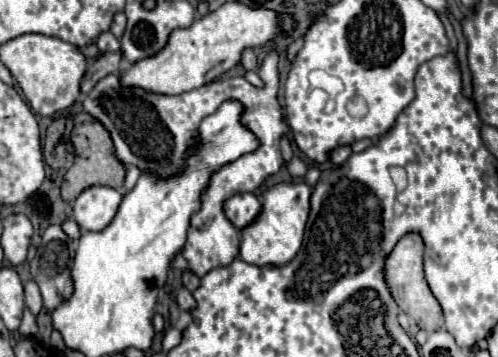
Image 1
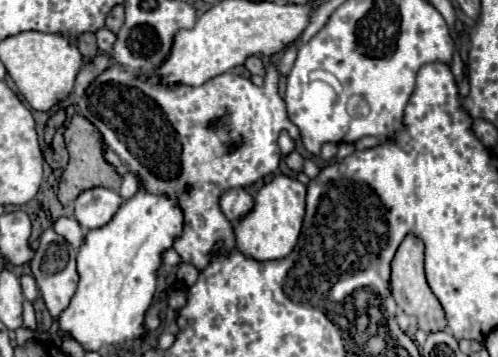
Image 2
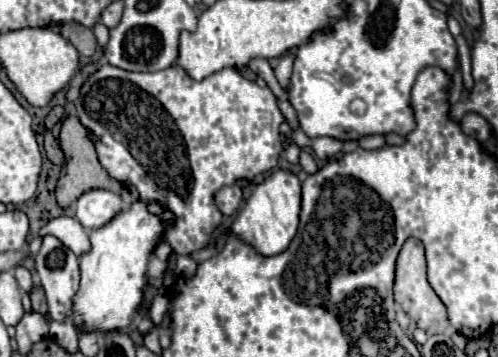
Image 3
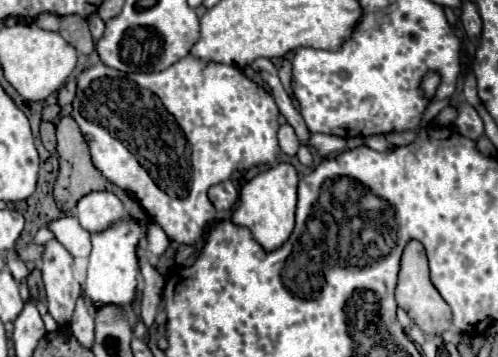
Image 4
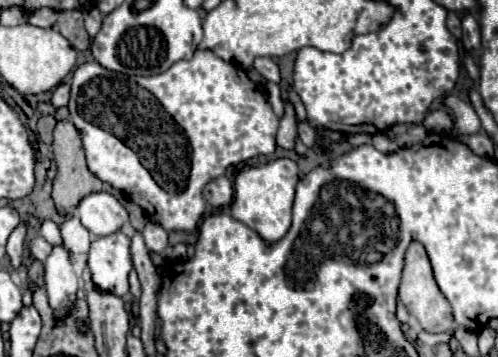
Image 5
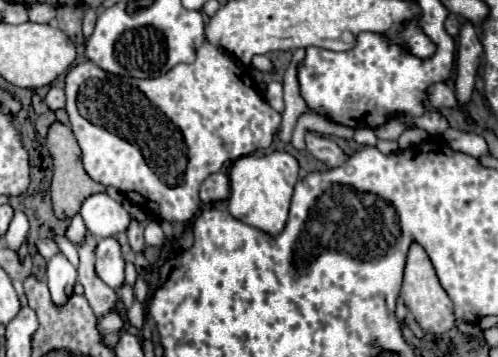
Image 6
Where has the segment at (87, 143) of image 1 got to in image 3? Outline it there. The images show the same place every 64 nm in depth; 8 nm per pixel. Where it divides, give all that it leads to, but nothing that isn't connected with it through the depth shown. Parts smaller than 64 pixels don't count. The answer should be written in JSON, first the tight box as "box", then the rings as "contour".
{"box":[56,116,122,208],"contour":[[[68,116],[64,122],[62,122],[62,130],[60,130],[60,148],[64,150],[66,154],[66,162],[62,166],[62,174],[60,174],[60,180],[56,184],[56,198],[58,198],[58,204],[62,208],[68,208],[74,200],[78,200],[84,192],[88,190],[94,190],[94,188],[106,188],[106,190],[112,190],[112,192],[120,192],[122,190],[122,184],[114,178],[108,176],[106,168],[100,164],[98,156],[96,156],[96,146],[90,138],[90,132],[88,128],[84,128],[78,120],[78,116]]]}

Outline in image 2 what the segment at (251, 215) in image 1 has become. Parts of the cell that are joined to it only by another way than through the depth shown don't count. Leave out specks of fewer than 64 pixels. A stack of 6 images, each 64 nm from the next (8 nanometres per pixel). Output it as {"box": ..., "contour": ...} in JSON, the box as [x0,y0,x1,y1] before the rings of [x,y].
{"box":[220,188,254,222],"contour":[[[234,188],[234,190],[228,190],[226,194],[222,194],[220,198],[220,208],[224,212],[224,216],[230,220],[230,222],[238,222],[240,218],[244,218],[248,212],[252,212],[254,208],[254,198],[242,190],[242,188]]]}

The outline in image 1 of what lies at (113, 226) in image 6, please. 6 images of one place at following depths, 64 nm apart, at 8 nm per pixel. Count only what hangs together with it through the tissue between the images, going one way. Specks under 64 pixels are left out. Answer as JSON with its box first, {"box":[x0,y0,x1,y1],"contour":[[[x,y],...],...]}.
{"box":[74,186,122,230],"contour":[[[90,186],[74,200],[74,220],[82,230],[104,230],[120,206],[122,194],[108,186]]]}

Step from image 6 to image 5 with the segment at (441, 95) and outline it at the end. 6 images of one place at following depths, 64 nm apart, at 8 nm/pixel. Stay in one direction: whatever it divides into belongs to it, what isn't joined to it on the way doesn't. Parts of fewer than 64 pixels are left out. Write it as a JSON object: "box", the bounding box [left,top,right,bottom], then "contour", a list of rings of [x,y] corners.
{"box":[444,94,480,136],"contour":[[[448,94],[444,104],[450,106],[454,112],[454,130],[458,130],[462,136],[470,136],[470,134],[480,132],[480,118],[468,102],[460,100],[454,94]]]}

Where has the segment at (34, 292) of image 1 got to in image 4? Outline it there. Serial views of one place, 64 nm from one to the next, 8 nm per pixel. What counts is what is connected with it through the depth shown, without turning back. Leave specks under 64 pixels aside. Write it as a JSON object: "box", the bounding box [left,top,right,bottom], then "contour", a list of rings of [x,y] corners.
{"box":[8,250,30,282],"contour":[[[8,250],[8,270],[12,272],[12,276],[14,276],[18,282],[26,280],[28,274],[30,274],[28,268],[26,268],[26,264],[24,264],[22,260],[18,260],[16,250]]]}

